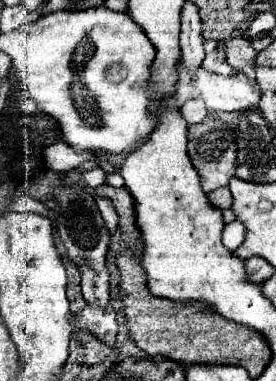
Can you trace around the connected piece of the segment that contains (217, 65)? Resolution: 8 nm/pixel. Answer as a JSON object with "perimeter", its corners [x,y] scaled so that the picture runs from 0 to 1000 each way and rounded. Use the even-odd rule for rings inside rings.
{"perimeter":[[[848,73],[841,79],[841,89],[819,100],[819,105],[804,105],[804,110],[790,110],[790,126],[775,131],[775,136],[761,136],[761,142],[746,142],[746,152],[739,152],[739,178],[754,178],[754,184],[768,184],[768,189],[790,189],[790,194],[841,194],[841,173],[819,163],[819,115],[841,105],[841,100],[862,100],[877,89],[877,79],[870,73]]]}

